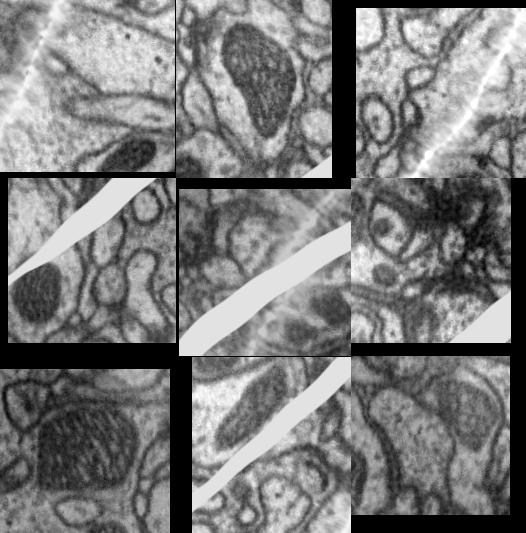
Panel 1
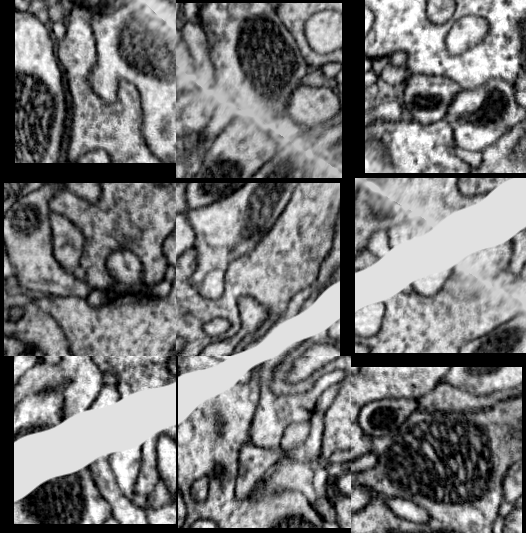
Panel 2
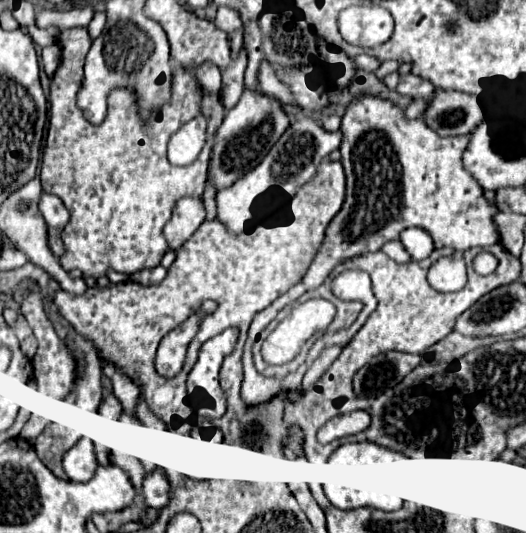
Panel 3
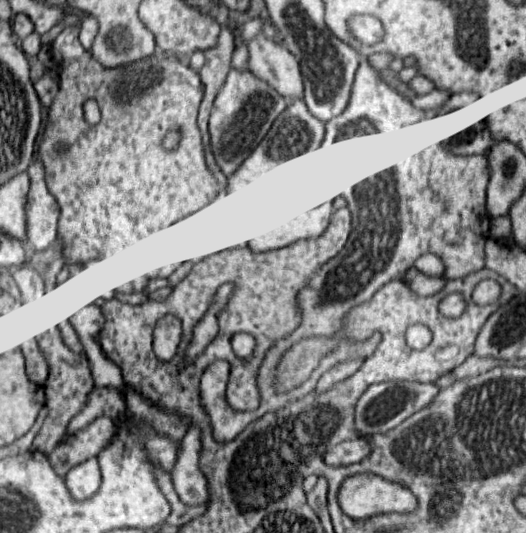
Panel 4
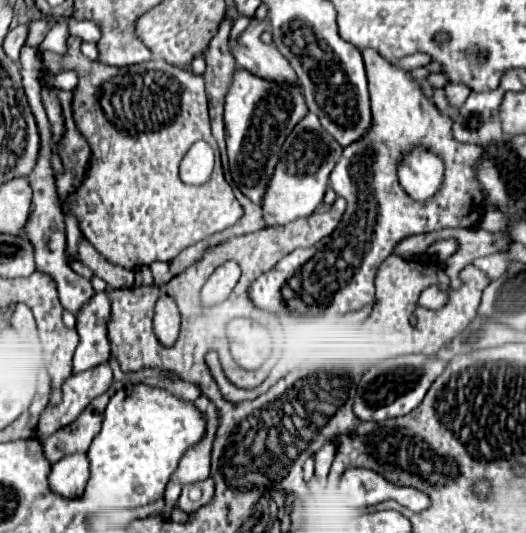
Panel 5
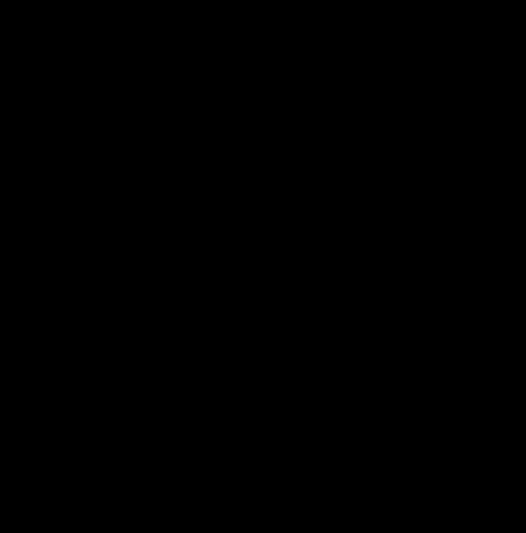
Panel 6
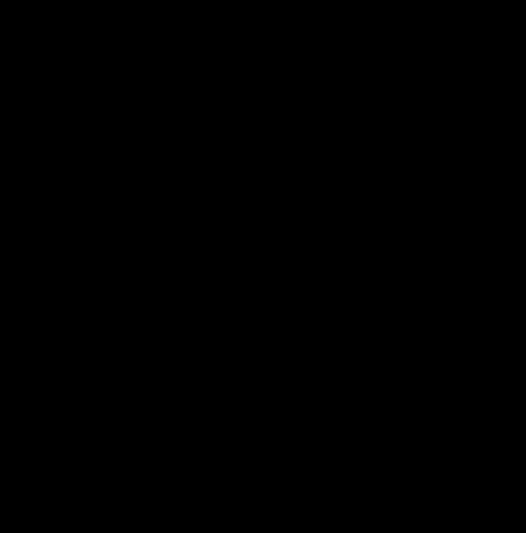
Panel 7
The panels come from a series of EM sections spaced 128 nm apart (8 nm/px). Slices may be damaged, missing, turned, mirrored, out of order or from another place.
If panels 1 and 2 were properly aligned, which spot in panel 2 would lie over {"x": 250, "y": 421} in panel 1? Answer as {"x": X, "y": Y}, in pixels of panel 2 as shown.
{"x": 238, "y": 248}

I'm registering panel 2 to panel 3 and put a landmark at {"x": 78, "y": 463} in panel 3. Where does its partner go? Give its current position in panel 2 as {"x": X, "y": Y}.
{"x": 117, "y": 475}

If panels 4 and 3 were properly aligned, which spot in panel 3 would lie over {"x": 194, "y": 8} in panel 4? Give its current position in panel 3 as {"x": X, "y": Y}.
{"x": 207, "y": 5}

